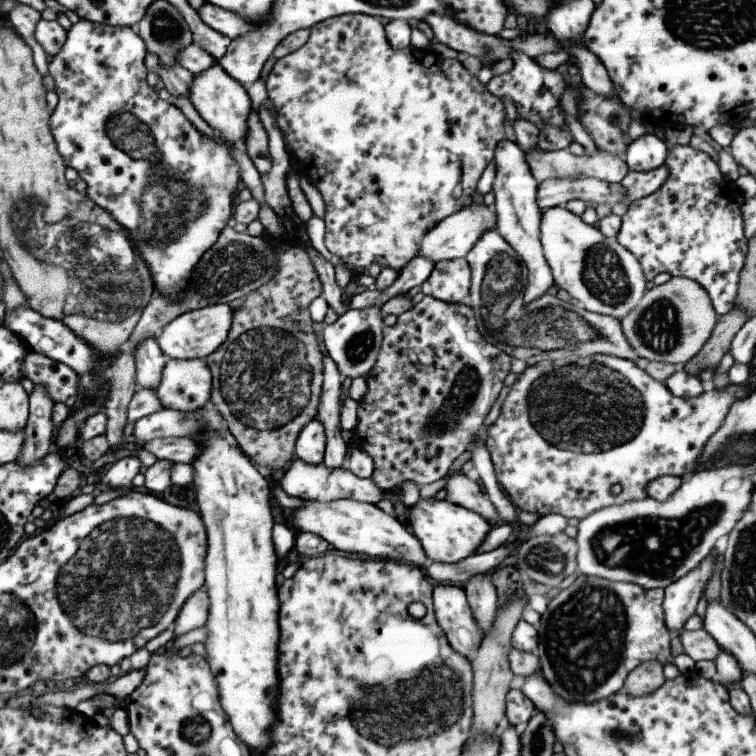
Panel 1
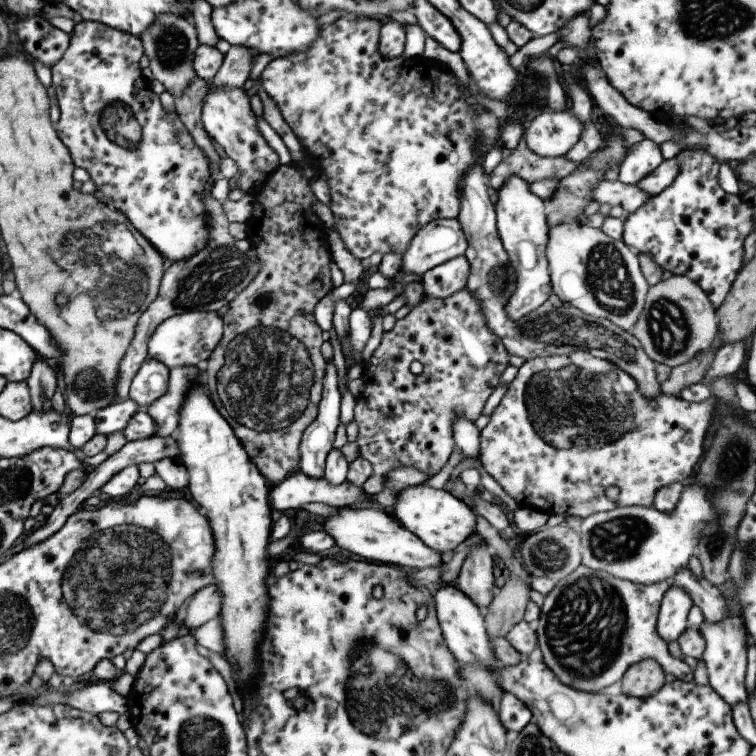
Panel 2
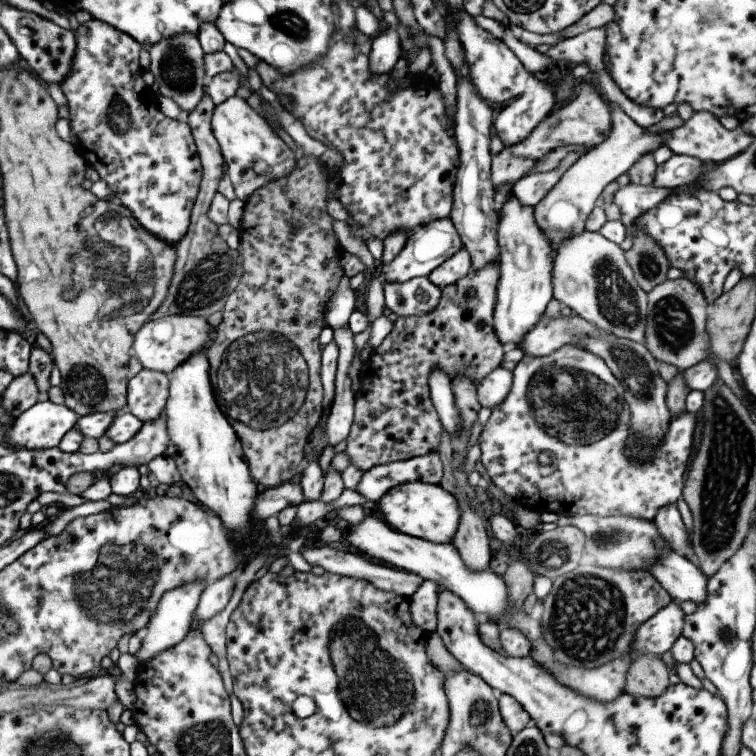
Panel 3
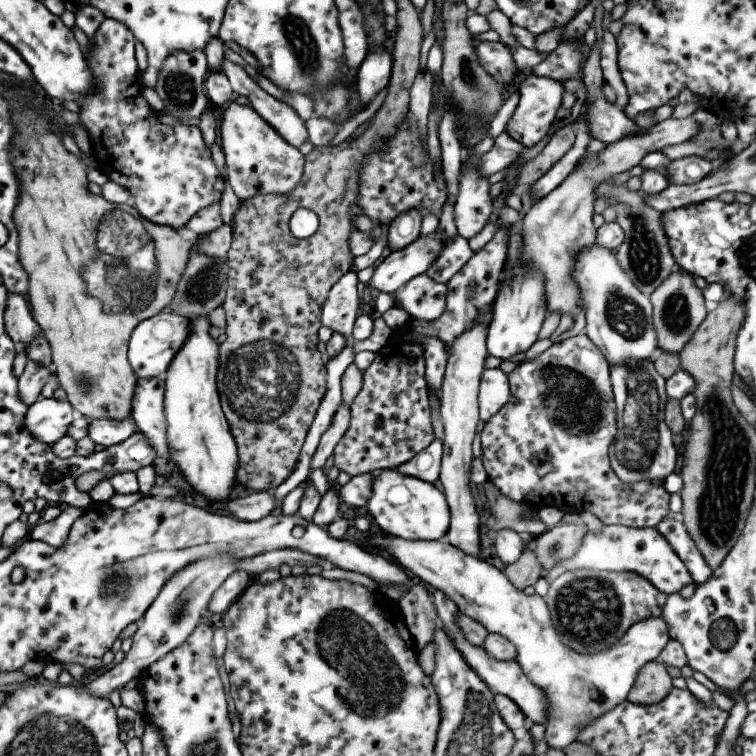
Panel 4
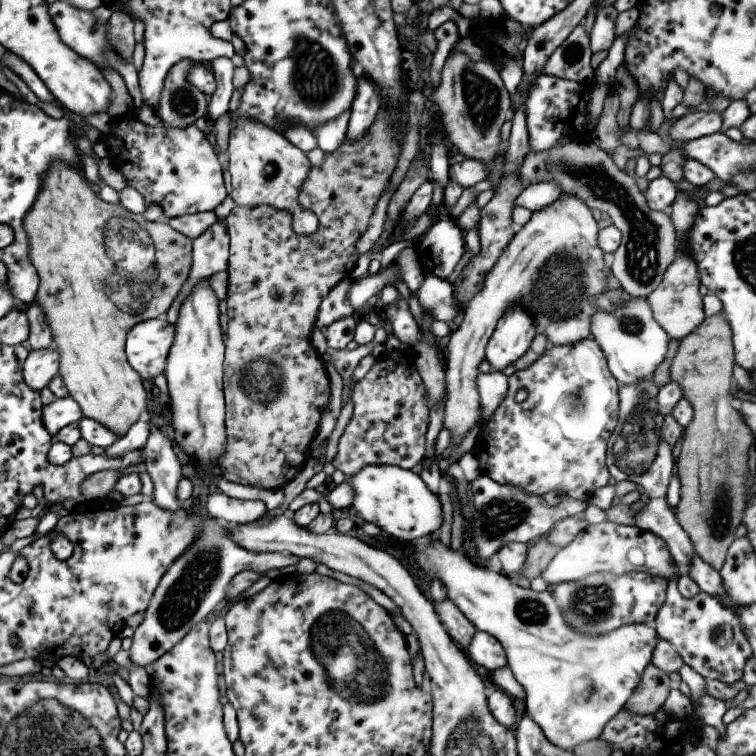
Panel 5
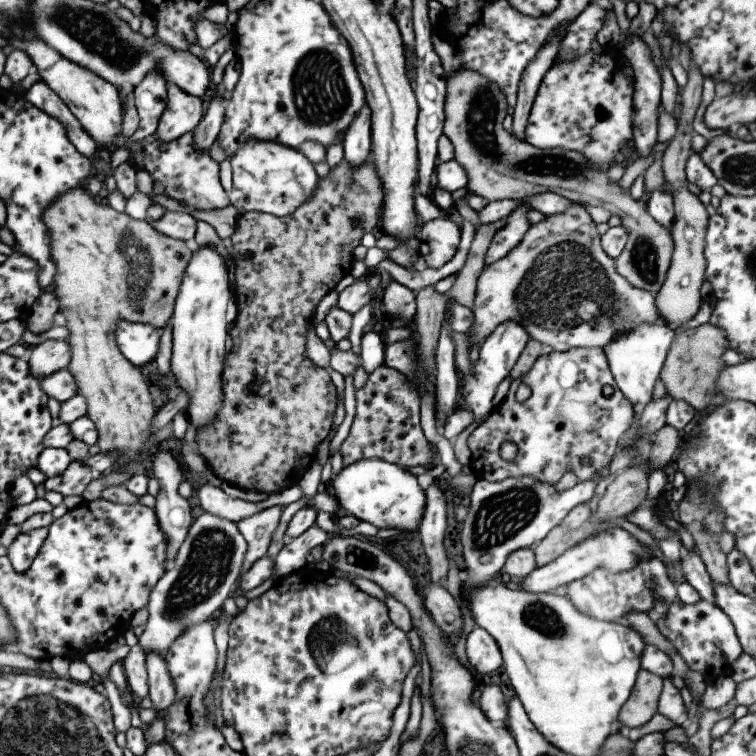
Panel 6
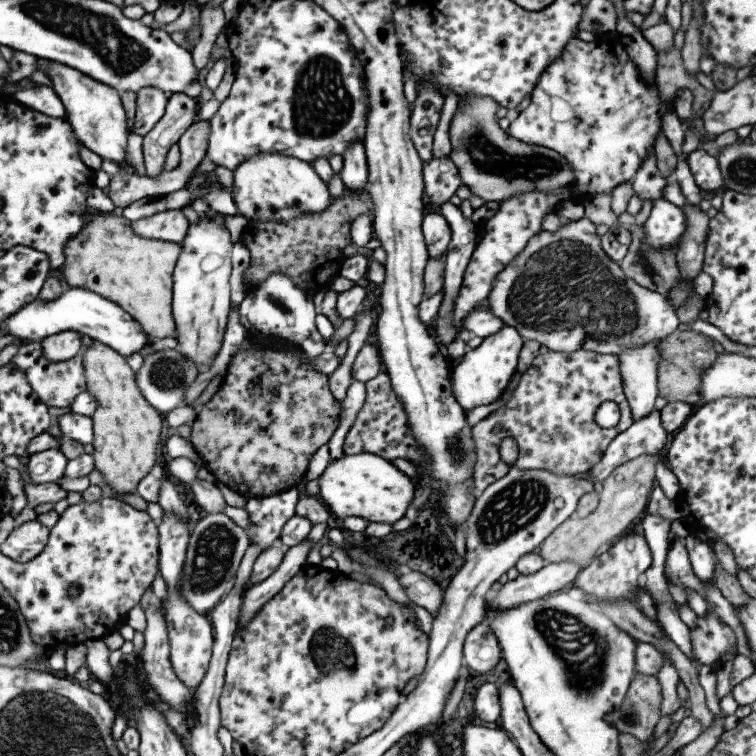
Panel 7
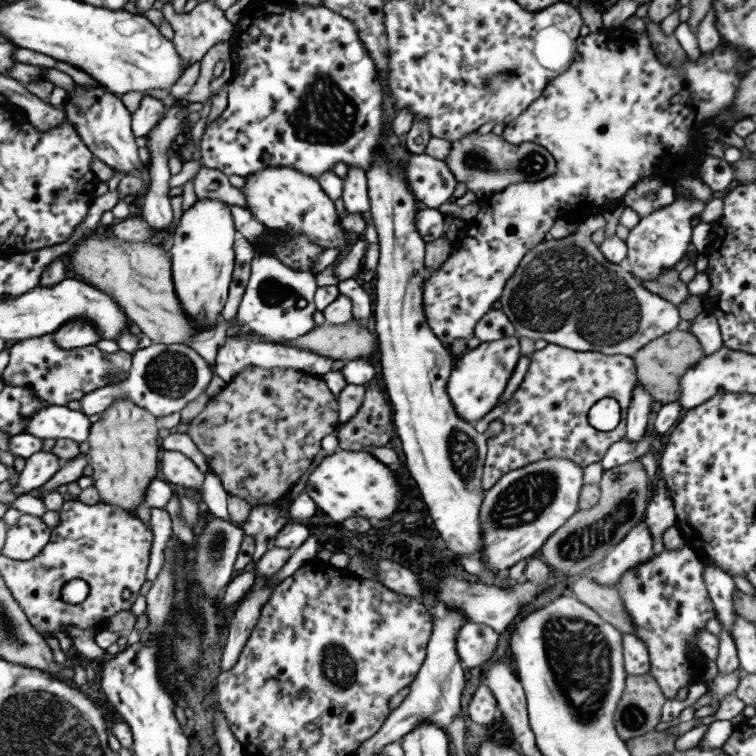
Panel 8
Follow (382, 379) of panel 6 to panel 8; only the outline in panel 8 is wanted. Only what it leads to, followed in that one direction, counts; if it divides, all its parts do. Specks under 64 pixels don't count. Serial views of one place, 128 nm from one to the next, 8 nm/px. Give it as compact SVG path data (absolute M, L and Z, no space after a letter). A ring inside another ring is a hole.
M367 384L364 387L364 398L356 414L347 422L339 424L339 430L334 432L338 440L337 448L341 450L368 451L373 447L384 447L389 444L395 431L390 402L385 399L384 392L376 384Z

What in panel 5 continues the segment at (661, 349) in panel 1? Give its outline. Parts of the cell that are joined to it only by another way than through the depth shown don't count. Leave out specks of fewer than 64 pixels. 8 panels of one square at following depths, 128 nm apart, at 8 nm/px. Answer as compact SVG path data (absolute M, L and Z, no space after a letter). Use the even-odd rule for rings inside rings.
M677 190L674 201L667 210L677 238L674 258L665 269L659 286L645 297L655 322L665 331L670 340L673 339L675 342L679 342L684 336L689 335L705 318L701 304L702 296L698 291L700 285L698 268L684 246L687 231L690 231L698 208L698 204L687 192Z

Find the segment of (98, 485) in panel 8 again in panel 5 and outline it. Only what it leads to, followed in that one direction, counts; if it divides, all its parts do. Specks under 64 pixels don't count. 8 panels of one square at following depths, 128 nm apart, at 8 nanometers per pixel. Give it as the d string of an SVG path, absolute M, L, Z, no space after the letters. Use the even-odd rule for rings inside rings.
M59 159L53 160L50 167L47 167L44 172L38 196L35 197L33 204L23 215L22 227L28 238L28 257L38 276L38 287L35 291L34 303L42 310L50 328L52 347L58 354L58 375L67 389L68 396L79 405L83 417L95 420L96 423L102 424L118 438L122 437L137 419L145 417L145 406L147 406L147 385L141 382L140 376L126 361L124 353L126 334L132 326L141 321L164 316L190 271L192 239L174 231L163 219L147 221L143 219L142 214L133 214L133 212L125 210L119 203L111 204L101 200L97 196L96 188L91 186L91 183L87 182L85 177L81 176L74 167Z

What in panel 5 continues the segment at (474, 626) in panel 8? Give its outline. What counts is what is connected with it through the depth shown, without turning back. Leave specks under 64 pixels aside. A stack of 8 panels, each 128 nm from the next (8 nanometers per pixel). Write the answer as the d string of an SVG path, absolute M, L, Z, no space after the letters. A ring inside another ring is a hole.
M477 631L463 650L475 664L492 671L506 665L506 654L498 640L483 631Z

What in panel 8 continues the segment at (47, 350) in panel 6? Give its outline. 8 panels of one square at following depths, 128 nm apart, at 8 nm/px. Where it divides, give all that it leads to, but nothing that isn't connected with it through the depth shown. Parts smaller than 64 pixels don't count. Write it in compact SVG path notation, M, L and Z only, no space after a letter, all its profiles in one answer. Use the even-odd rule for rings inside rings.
M80 319L63 323L50 337L64 351L95 345L100 339L94 327Z

